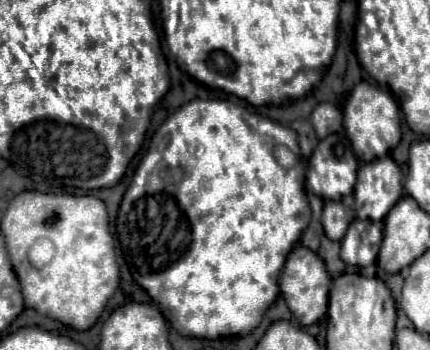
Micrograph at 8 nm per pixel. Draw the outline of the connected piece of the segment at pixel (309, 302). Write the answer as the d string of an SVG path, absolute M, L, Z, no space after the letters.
M297 246L293 248L293 252L289 254L285 268L281 272L279 278L279 288L283 292L283 298L289 306L289 310L293 312L293 316L303 324L303 326L311 326L313 322L317 322L319 318L323 318L327 314L327 292L329 292L329 284L331 284L331 276L325 270L323 260L309 248L305 246Z

